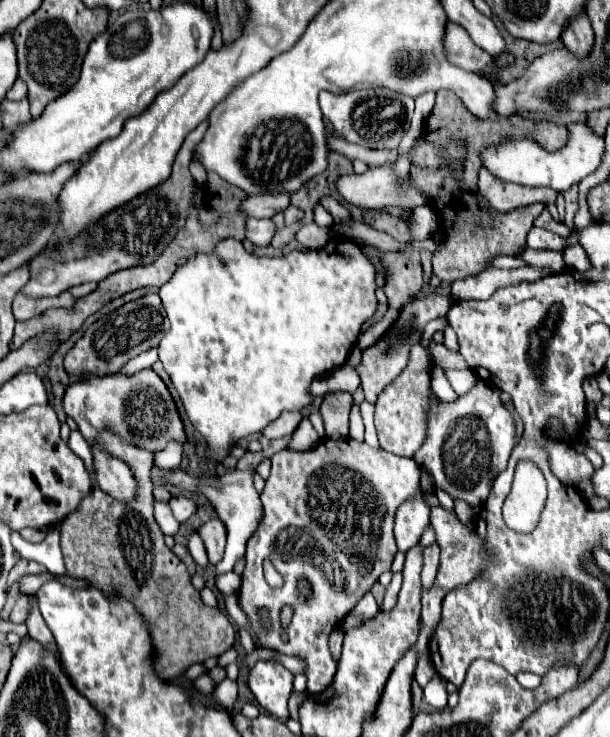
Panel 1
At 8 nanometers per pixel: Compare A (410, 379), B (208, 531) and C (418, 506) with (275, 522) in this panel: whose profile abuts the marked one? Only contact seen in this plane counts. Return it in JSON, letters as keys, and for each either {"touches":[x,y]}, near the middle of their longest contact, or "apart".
{"A":{"touches":[396,454]},"B":"apart","C":{"touches":[394,519]}}

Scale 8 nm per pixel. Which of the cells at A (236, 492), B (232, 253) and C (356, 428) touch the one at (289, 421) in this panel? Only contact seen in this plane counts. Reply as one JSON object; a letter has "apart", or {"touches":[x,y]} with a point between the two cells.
{"A":"apart","B":{"touches":[278,416]},"C":"apart"}

